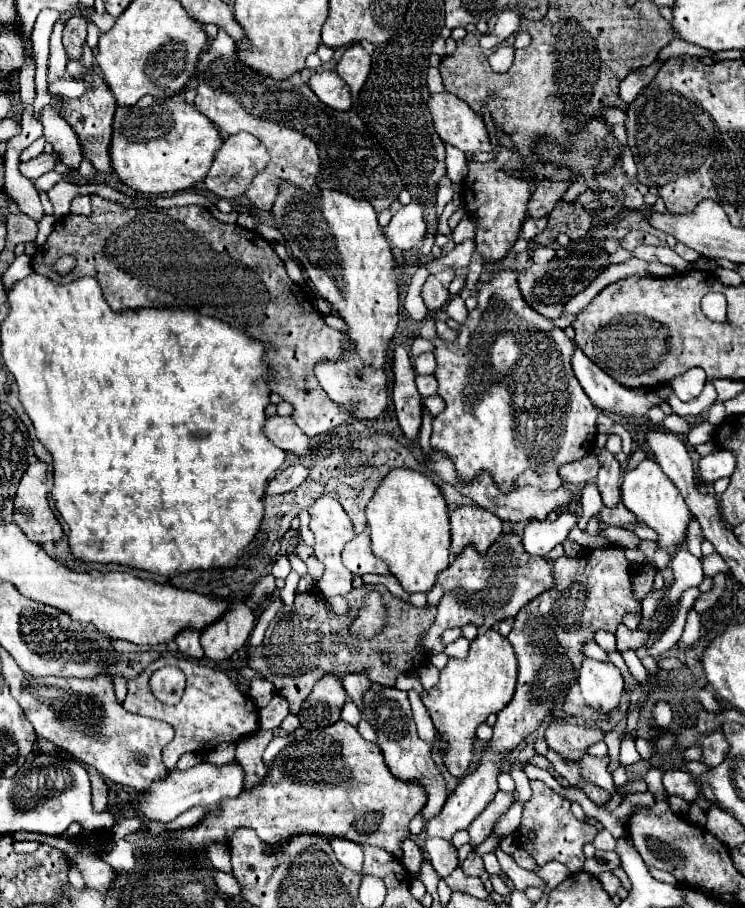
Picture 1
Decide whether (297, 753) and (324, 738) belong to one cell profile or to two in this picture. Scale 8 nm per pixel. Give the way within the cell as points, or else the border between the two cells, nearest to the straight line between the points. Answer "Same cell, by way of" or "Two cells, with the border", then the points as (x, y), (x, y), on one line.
Same cell, by way of (314, 751)

